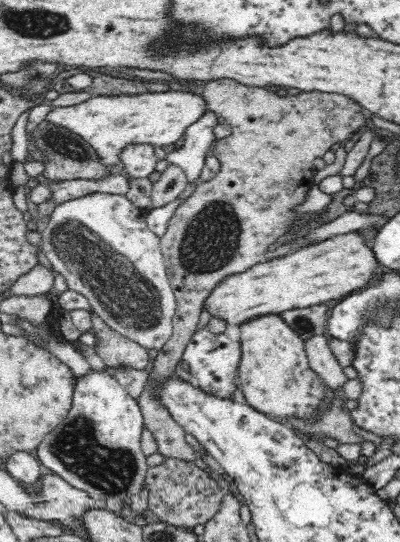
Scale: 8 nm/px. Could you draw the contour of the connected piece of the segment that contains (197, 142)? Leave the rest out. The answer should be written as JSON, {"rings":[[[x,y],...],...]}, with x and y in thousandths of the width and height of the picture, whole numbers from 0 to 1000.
{"rings":[[[520,203],[490,227],[465,236],[460,266],[418,284],[415,295],[440,303],[465,321],[470,339],[488,338],[515,304],[518,282],[543,258],[535,236],[545,231],[545,214]]]}

